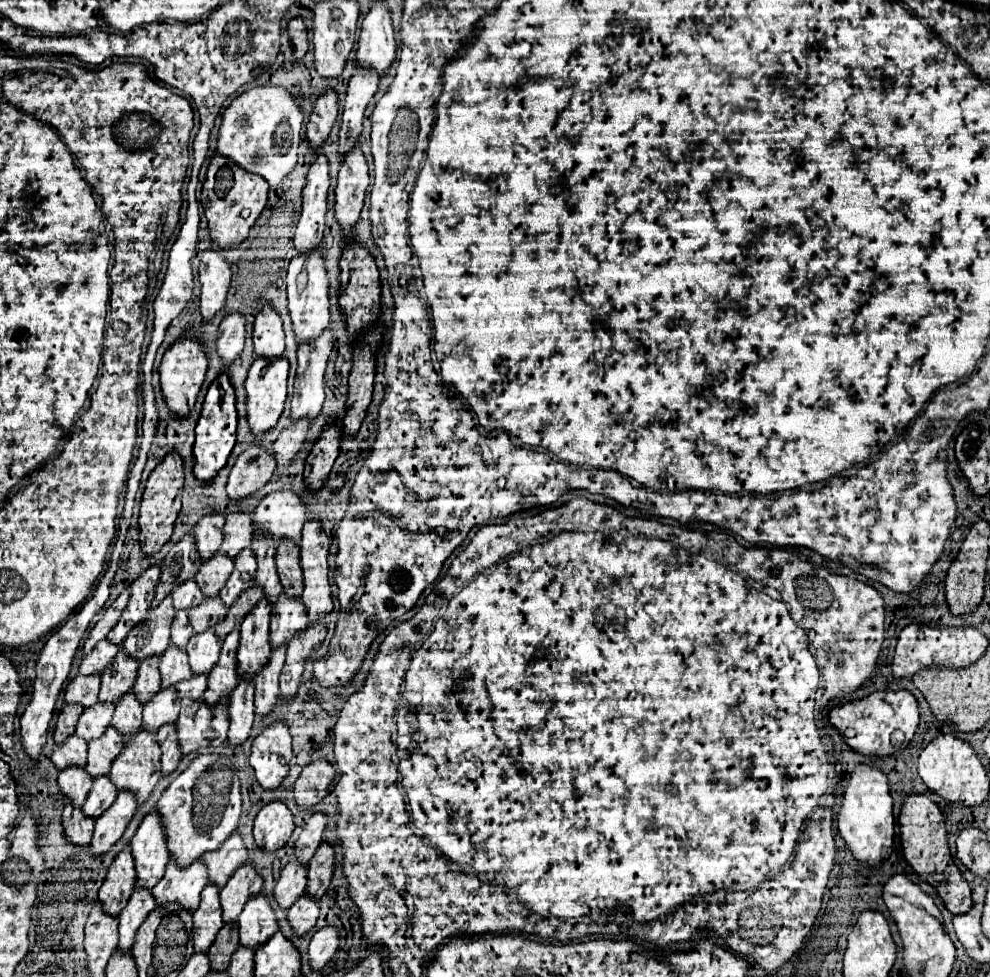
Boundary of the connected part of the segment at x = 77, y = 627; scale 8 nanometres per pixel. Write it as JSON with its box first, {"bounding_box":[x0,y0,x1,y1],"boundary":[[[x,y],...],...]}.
{"bounding_box":[20,561,114,759],"boundary":[[[114,561],[110,563],[108,571],[104,573],[104,577],[100,579],[100,583],[96,585],[94,589],[94,595],[78,609],[74,611],[74,615],[70,615],[70,619],[58,627],[50,639],[44,643],[42,651],[40,651],[40,657],[36,661],[36,681],[34,681],[34,691],[32,691],[32,697],[30,697],[30,703],[26,705],[22,717],[20,717],[20,735],[22,735],[22,745],[26,749],[26,753],[32,757],[32,759],[38,759],[38,755],[42,753],[42,747],[46,743],[46,733],[48,733],[48,725],[50,725],[50,719],[52,719],[52,713],[54,713],[54,705],[56,705],[56,699],[58,699],[58,693],[64,685],[64,681],[68,679],[68,673],[70,673],[70,665],[72,665],[72,659],[76,655],[76,649],[92,621],[92,617],[104,607],[108,595],[110,595],[110,583],[114,579]]]}

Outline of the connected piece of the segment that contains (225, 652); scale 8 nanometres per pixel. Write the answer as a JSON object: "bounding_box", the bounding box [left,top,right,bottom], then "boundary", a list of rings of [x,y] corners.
{"bounding_box":[204,625,240,703],"boundary":[[[236,625],[222,643],[220,659],[208,673],[208,689],[204,693],[206,703],[218,703],[218,695],[230,695],[234,683],[238,683],[238,673],[236,673],[238,635],[240,635],[240,627]]]}

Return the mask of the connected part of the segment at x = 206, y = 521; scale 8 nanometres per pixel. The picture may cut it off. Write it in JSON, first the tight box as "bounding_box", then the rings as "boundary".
{"bounding_box":[194,511,224,561],"boundary":[[[212,511],[194,525],[194,537],[196,537],[196,547],[202,557],[202,561],[210,559],[214,551],[220,549],[222,545],[222,527],[224,527],[224,513],[222,511]]]}

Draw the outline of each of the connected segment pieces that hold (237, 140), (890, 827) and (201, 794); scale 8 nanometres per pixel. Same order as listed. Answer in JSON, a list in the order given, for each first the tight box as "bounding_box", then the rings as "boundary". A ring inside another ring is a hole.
[{"bounding_box":[218,85,304,187],"boundary":[[[258,85],[236,95],[224,111],[218,131],[218,153],[276,187],[296,165],[304,113],[296,97],[280,85]]]},{"bounding_box":[838,763,894,865],"boundary":[[[858,763],[850,775],[850,781],[842,793],[842,805],[838,811],[838,831],[844,837],[854,857],[866,865],[878,865],[892,853],[894,843],[894,815],[892,797],[886,775],[870,765]]]},{"bounding_box":[156,753,240,867],"boundary":[[[218,753],[194,757],[188,769],[168,785],[156,805],[164,821],[168,851],[178,859],[182,867],[186,867],[202,853],[220,847],[226,835],[238,827],[240,805],[240,779],[232,759]]]}]

